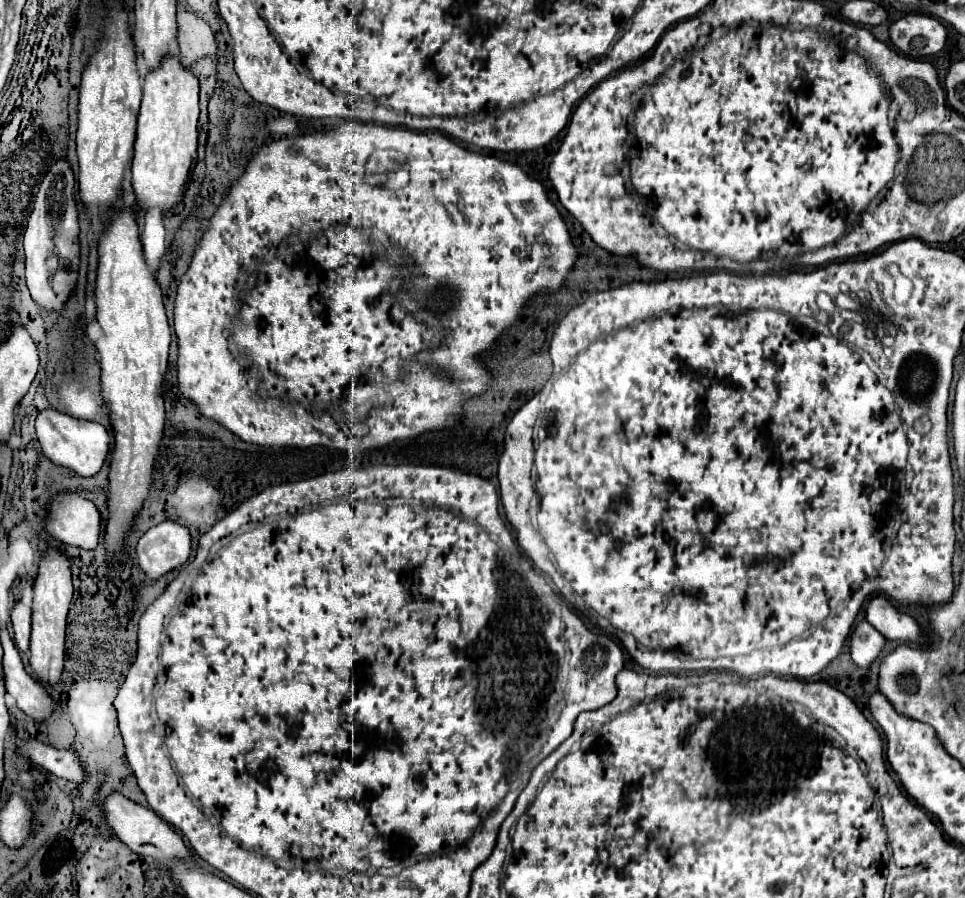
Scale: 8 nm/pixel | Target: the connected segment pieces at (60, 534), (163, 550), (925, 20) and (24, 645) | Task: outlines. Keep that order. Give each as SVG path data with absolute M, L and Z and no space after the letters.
M64 494L50 502L46 532L82 550L96 550L100 540L102 514L80 494Z
M162 522L140 536L136 562L148 580L160 580L176 568L182 568L192 552L188 528L176 522Z
M906 14L890 28L892 42L912 58L936 54L944 48L948 30L942 22L924 14Z
M18 602L12 610L12 630L14 630L14 644L18 650L26 652L30 644L30 606Z

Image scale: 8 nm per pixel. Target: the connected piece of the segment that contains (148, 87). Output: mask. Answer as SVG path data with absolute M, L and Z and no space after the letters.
M168 54L156 70L144 76L144 96L138 112L134 156L132 156L132 188L138 204L144 208L170 210L182 200L190 180L192 162L198 146L198 78L184 68L180 58Z

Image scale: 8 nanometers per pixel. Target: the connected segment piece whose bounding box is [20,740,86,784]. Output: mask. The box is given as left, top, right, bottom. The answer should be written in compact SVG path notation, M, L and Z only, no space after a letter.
M28 740L28 742L22 742L20 752L26 754L34 764L50 770L54 776L64 778L68 782L82 784L86 778L86 770L82 768L80 760L76 758L76 752L70 748L68 750L54 748L44 742L38 742L38 740Z

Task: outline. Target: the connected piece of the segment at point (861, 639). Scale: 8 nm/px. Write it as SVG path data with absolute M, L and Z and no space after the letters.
M862 620L850 636L850 652L854 664L860 668L870 668L872 662L882 654L884 644L886 638L866 620Z

